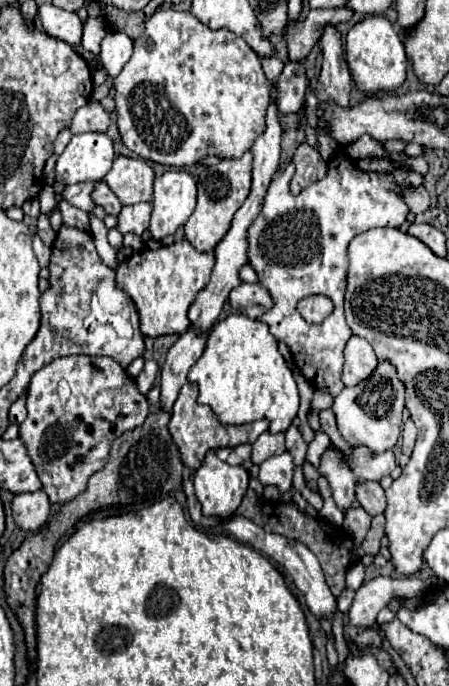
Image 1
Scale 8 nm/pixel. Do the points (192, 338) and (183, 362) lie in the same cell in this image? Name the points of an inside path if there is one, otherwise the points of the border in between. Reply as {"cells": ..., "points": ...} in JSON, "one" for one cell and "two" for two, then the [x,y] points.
{"cells":"one","points":[[188,349]]}

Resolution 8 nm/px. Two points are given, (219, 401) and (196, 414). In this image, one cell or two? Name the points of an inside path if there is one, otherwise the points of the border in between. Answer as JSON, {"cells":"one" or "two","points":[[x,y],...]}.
{"cells":"two","points":[[188,381],[197,385],[197,402],[210,406],[213,414],[215,414],[221,424],[250,424],[251,422],[265,419],[269,421],[268,431]]}

